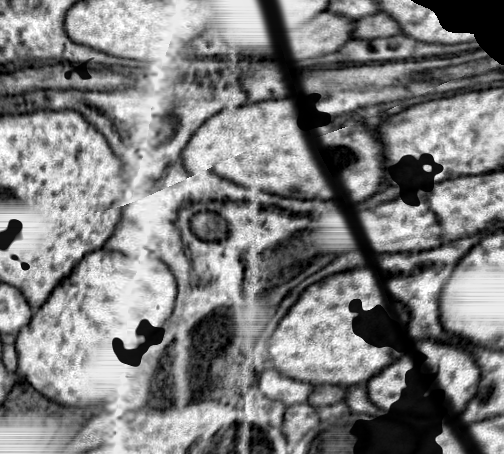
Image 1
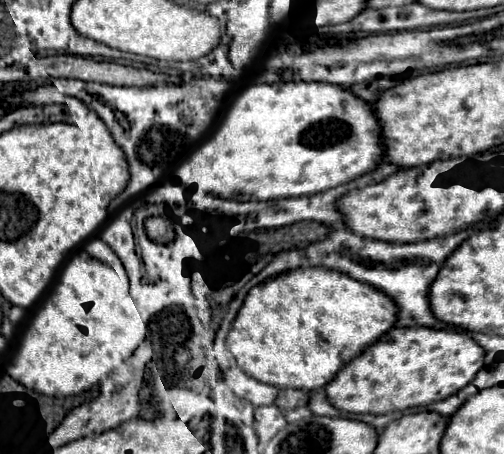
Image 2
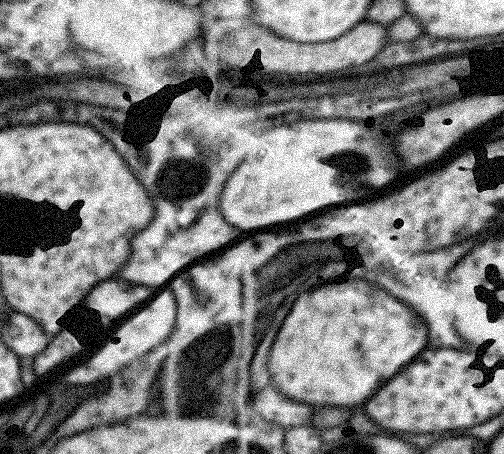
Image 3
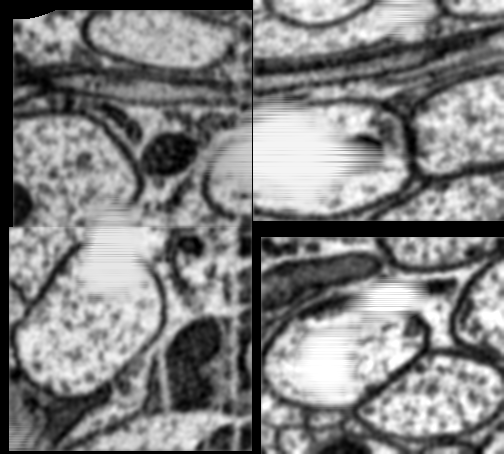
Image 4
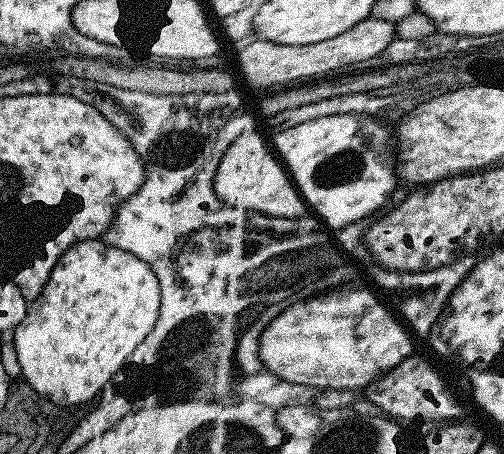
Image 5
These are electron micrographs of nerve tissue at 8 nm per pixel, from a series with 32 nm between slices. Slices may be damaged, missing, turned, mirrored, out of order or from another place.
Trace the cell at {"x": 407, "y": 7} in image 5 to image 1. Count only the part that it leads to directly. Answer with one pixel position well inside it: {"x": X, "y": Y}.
{"x": 359, "y": 6}

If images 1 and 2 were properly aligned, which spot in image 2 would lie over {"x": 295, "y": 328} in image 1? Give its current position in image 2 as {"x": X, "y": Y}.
{"x": 248, "y": 330}

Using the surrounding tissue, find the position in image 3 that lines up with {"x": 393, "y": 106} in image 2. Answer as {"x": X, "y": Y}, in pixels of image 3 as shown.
{"x": 407, "y": 140}

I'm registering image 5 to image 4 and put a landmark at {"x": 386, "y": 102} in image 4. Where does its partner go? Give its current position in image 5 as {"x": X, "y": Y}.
{"x": 369, "y": 115}

